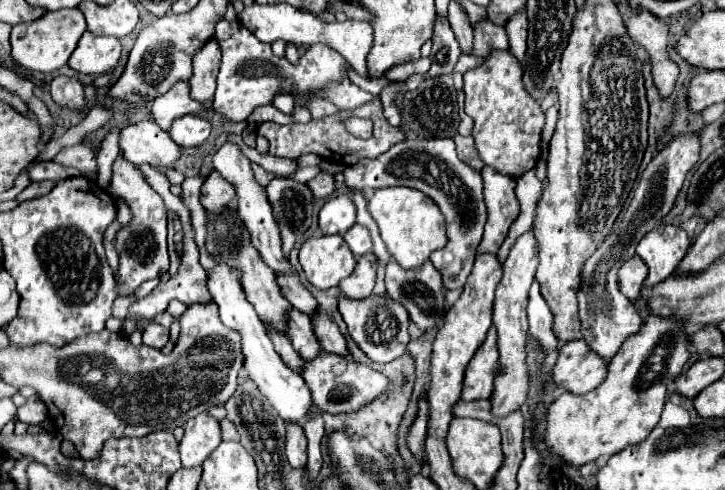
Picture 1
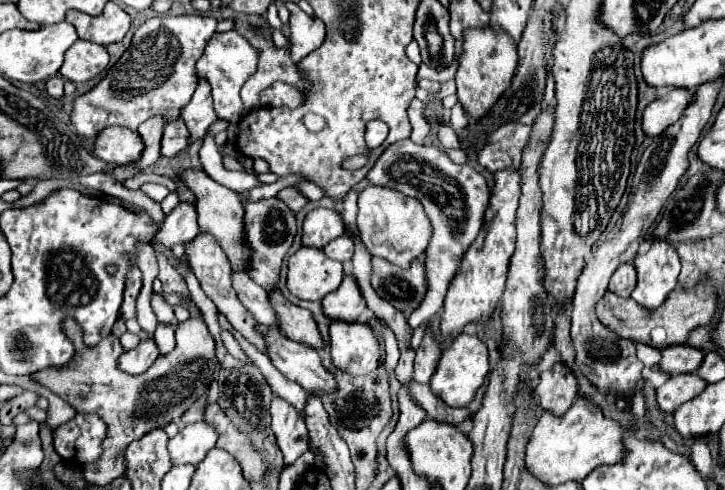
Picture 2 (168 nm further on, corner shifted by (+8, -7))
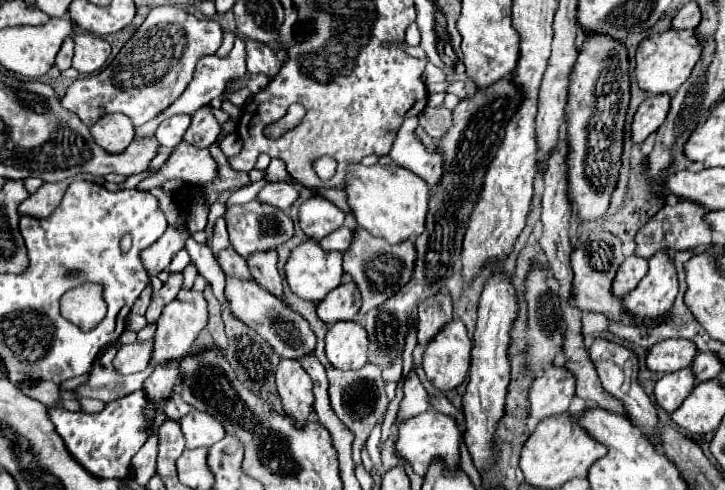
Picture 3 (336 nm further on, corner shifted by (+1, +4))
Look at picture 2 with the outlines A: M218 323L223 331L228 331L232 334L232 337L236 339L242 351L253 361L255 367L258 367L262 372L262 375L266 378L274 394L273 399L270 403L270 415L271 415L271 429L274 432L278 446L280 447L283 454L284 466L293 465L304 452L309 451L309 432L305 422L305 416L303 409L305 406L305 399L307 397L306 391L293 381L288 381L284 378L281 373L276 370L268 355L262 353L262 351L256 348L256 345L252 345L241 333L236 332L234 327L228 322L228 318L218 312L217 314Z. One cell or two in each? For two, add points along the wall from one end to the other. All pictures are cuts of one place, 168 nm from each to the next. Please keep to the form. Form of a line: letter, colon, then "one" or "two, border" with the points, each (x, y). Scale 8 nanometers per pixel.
A: two, border (274, 395), (282, 396), (302, 413)

